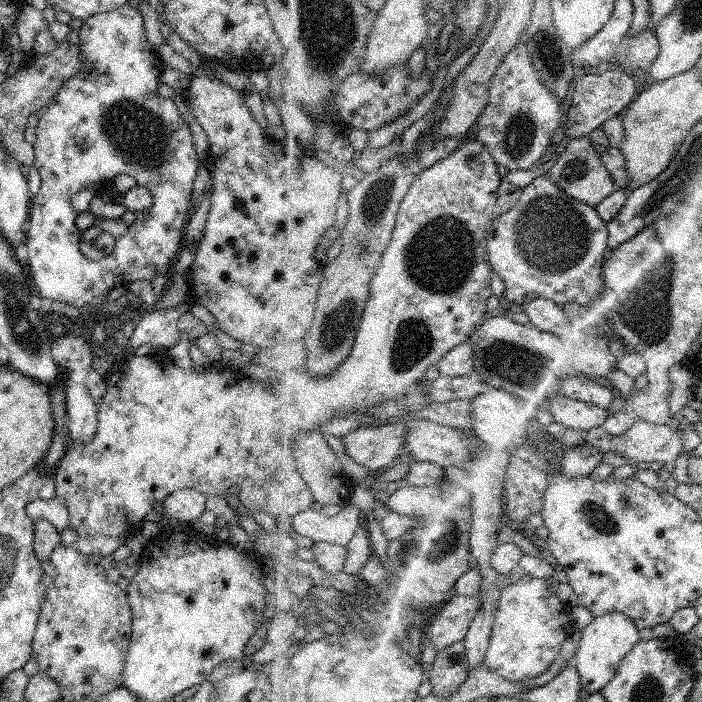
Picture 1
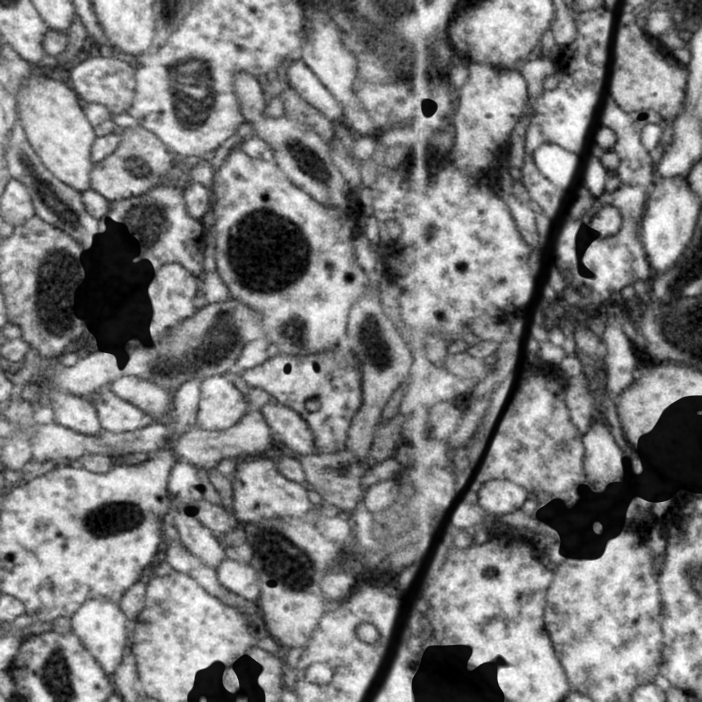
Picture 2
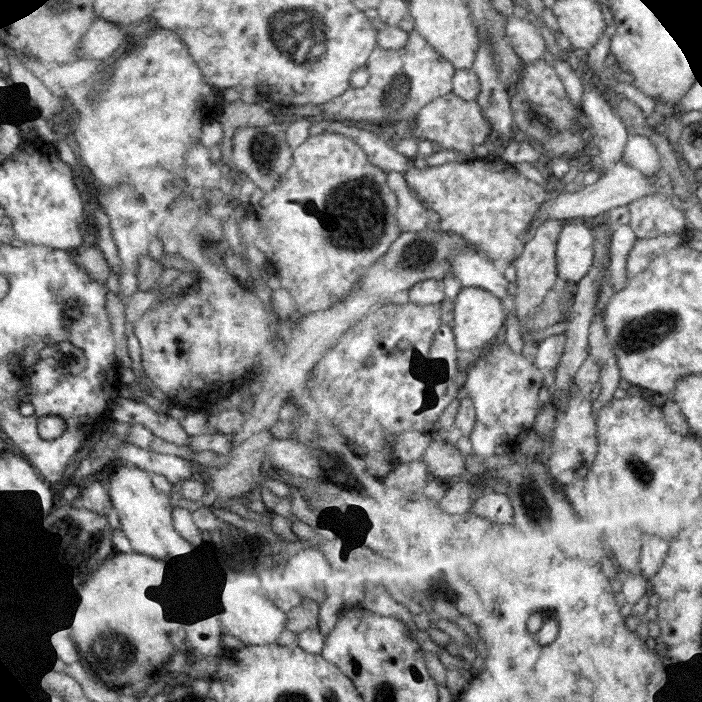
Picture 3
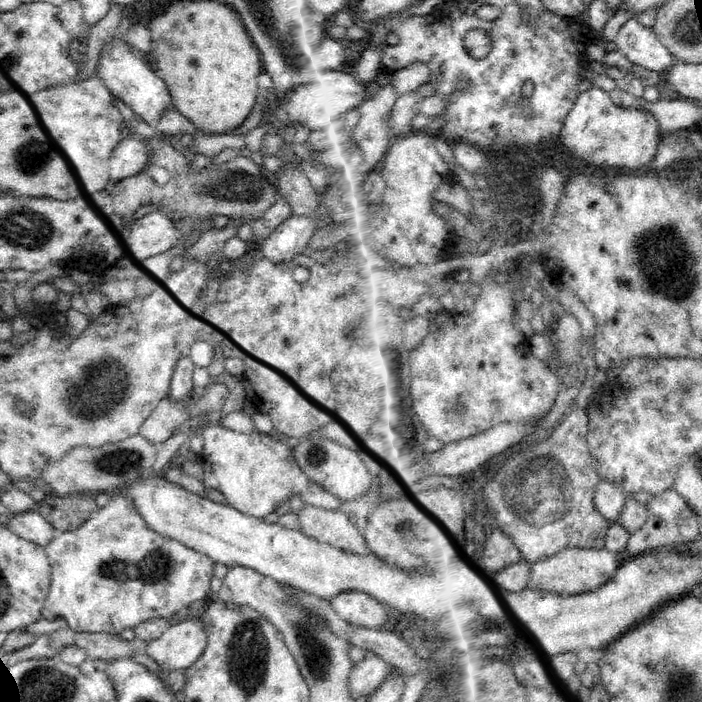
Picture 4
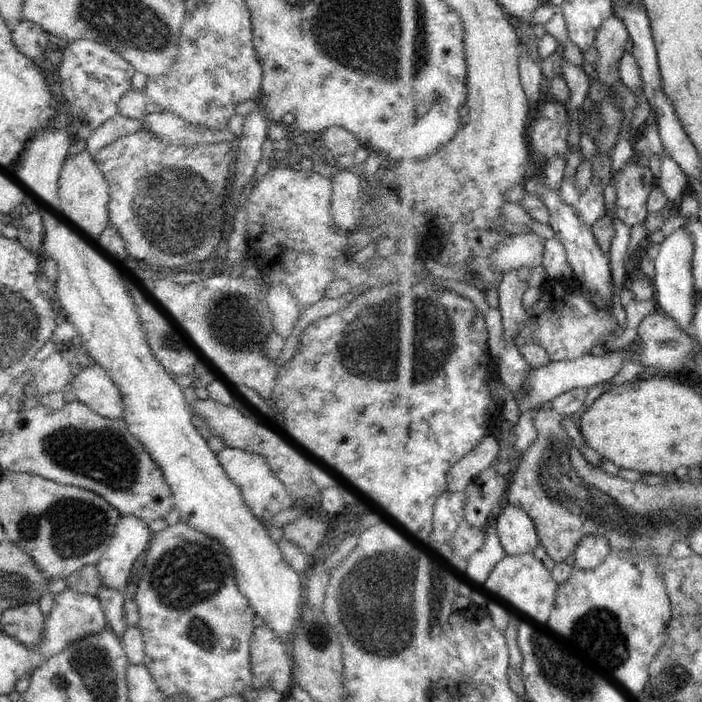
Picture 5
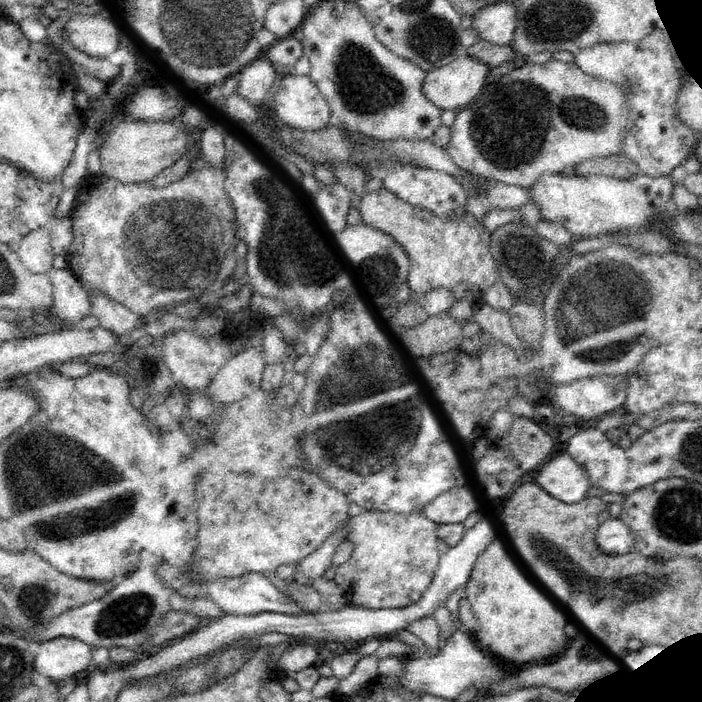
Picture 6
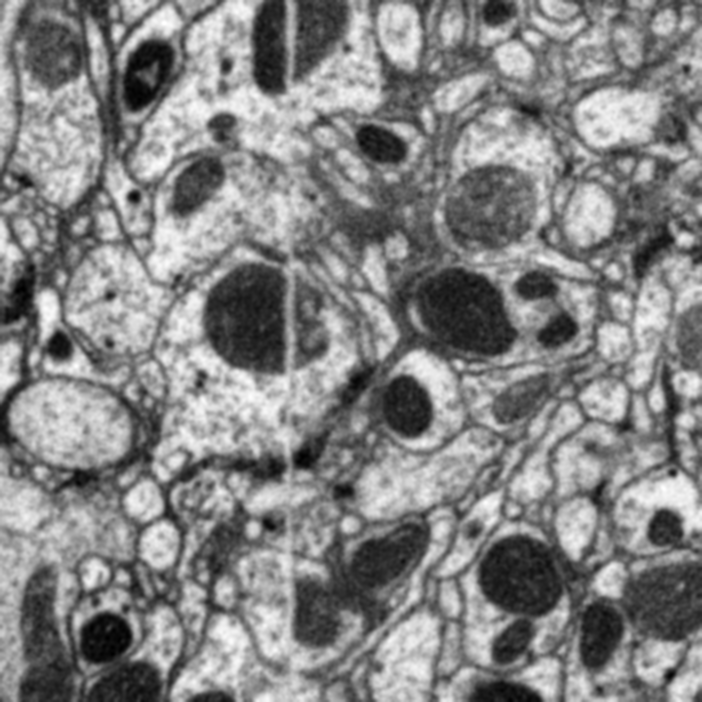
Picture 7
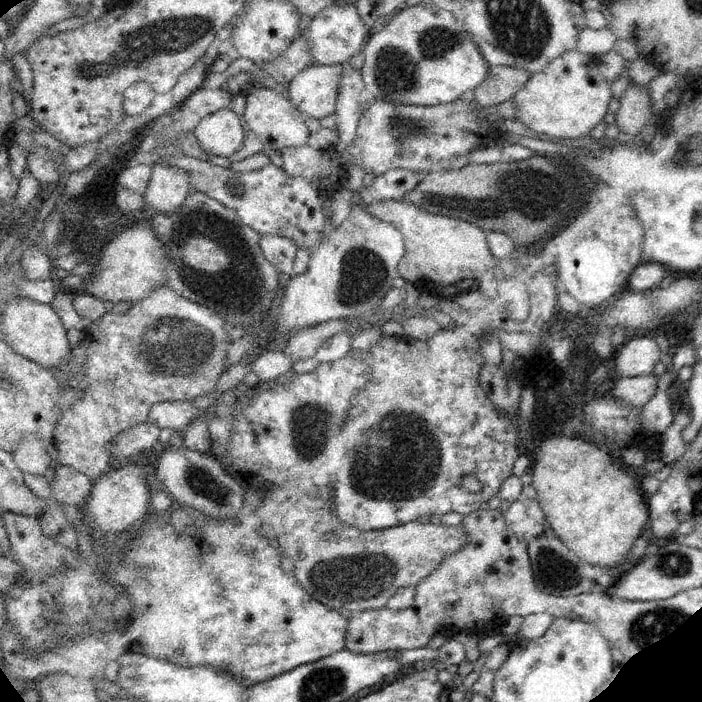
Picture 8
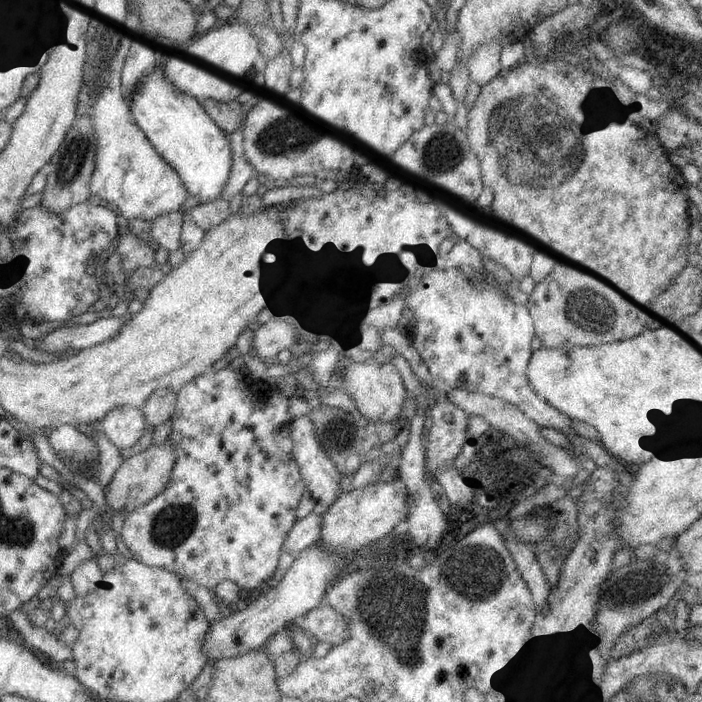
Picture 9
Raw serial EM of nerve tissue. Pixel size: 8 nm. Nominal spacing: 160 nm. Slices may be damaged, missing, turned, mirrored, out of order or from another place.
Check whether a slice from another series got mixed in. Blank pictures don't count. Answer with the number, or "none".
9

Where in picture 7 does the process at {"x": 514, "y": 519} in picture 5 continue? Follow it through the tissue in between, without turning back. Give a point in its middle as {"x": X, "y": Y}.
{"x": 158, "y": 547}

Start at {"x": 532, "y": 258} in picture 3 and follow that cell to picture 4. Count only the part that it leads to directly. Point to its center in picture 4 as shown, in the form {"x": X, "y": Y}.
{"x": 332, "y": 528}

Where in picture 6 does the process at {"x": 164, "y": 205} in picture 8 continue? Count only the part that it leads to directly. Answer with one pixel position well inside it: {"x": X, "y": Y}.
{"x": 259, "y": 77}

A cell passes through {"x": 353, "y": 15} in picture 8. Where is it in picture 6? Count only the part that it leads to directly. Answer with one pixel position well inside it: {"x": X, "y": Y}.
{"x": 496, "y": 21}

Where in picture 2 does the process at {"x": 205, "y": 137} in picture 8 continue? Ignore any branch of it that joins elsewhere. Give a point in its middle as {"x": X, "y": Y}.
{"x": 114, "y": 416}

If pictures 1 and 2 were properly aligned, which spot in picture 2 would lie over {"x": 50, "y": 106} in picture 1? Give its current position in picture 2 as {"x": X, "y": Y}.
{"x": 636, "y": 100}

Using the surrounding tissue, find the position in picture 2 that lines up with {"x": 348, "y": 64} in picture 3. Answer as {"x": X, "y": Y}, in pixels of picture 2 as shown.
{"x": 178, "y": 126}

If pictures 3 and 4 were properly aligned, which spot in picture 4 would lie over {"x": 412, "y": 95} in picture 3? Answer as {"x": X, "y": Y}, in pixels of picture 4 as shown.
{"x": 545, "y": 521}

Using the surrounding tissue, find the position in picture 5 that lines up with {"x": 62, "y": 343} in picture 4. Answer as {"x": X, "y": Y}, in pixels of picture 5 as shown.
{"x": 434, "y": 627}

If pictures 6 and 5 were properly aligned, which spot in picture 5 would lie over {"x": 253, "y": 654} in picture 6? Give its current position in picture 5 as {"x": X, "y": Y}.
{"x": 606, "y": 164}

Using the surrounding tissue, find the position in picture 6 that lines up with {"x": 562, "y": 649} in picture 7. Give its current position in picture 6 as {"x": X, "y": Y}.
{"x": 565, "y": 62}

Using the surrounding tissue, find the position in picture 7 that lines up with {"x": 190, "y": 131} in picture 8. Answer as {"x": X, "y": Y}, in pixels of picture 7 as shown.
{"x": 622, "y": 380}

